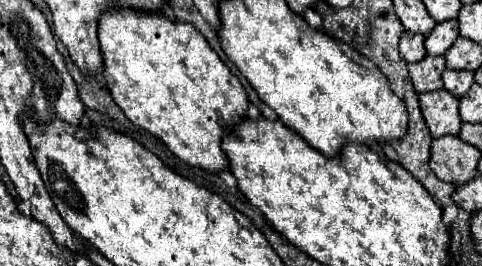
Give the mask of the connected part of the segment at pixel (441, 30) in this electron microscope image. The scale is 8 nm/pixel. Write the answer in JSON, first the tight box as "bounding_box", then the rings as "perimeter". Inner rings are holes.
{"bounding_box":[426,20,458,56],"perimeter":[[[446,20],[434,26],[434,30],[426,36],[426,52],[432,56],[446,54],[446,50],[458,38],[458,20]]]}

